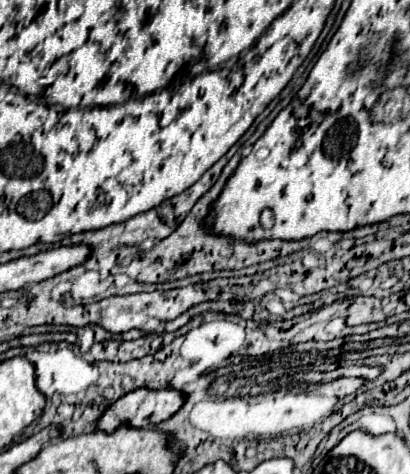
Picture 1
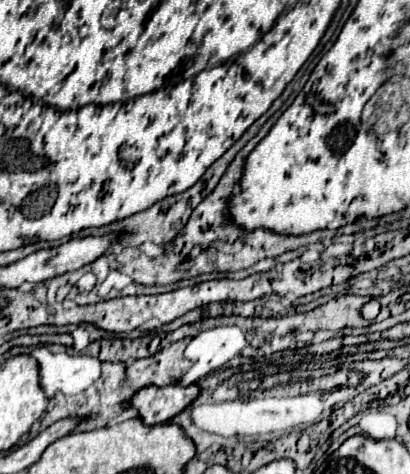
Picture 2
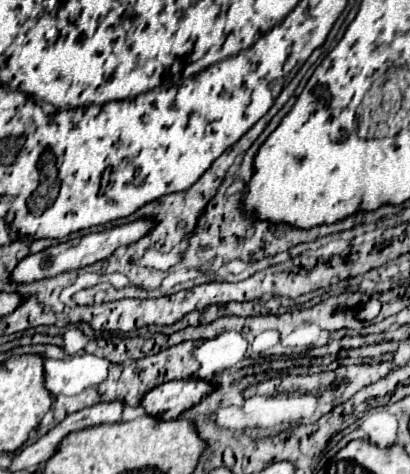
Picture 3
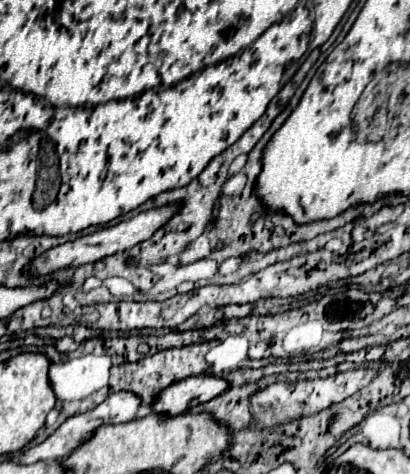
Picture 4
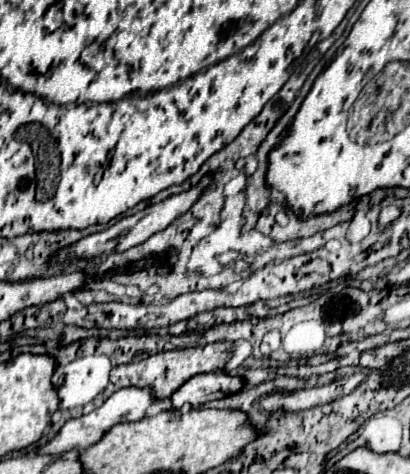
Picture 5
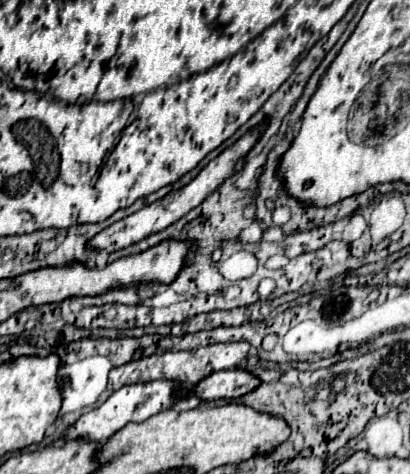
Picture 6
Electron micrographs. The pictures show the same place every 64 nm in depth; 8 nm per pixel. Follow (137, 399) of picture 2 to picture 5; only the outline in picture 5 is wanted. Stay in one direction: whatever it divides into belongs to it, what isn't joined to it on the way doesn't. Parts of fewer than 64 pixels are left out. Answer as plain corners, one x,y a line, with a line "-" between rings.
208,372
204,376
194,376
188,380
184,386
180,386
172,394
172,404
174,408
182,408
184,402
190,406
200,406
210,400
218,400
230,394
236,394
244,388
244,378
242,376
230,376
226,372

